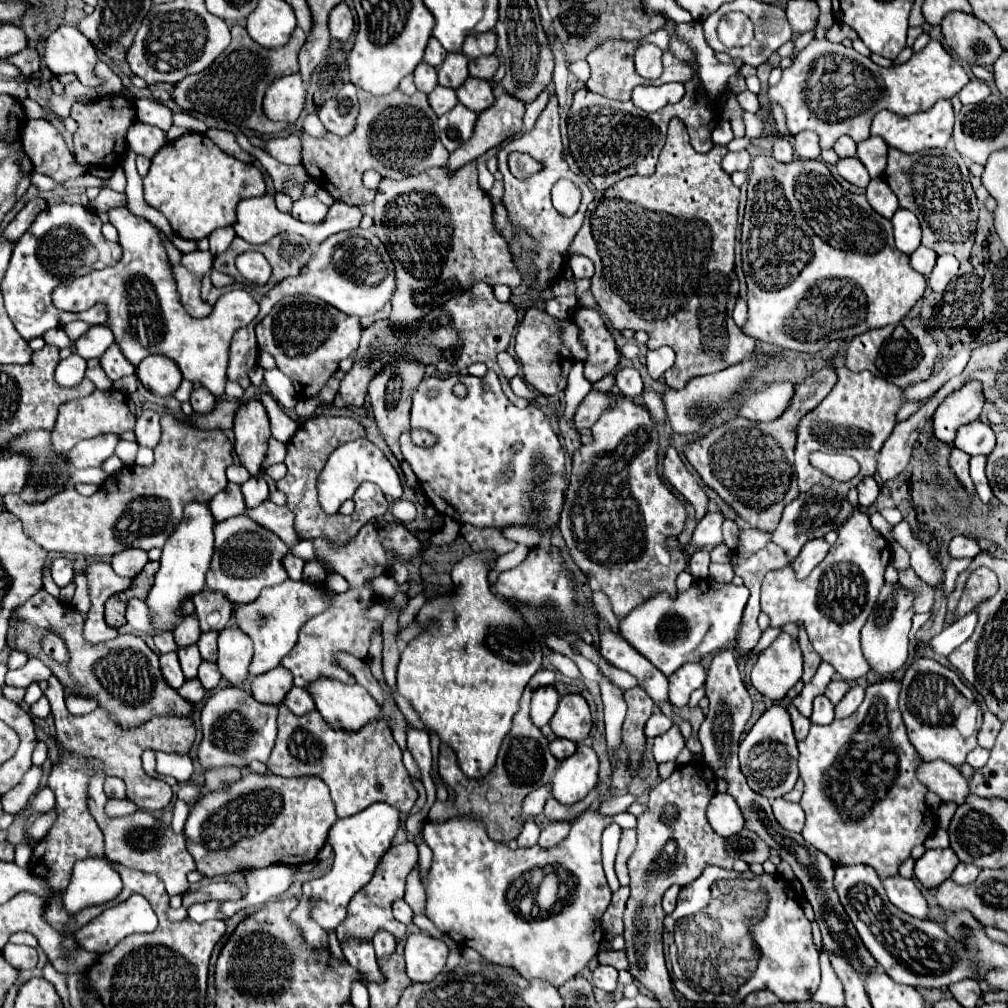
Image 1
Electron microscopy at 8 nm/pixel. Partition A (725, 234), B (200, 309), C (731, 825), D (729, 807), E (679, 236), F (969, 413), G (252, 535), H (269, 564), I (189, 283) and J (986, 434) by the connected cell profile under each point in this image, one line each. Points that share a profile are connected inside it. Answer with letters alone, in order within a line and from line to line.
A E
B I
C D
F
G H
J

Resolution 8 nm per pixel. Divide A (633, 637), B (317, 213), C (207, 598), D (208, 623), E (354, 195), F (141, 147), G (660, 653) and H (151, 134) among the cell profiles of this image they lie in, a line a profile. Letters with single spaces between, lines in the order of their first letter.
A G
B
C D
E
F H

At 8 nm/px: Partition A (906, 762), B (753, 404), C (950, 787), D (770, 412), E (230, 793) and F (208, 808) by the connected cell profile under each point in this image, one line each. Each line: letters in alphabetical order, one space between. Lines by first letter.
A
B D
C
E F

